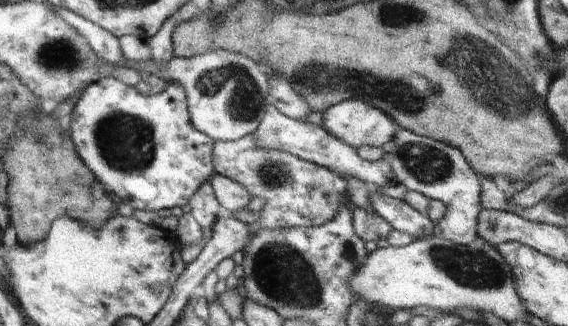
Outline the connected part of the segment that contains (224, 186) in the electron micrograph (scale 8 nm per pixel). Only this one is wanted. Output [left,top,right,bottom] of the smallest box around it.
[209,173,252,214]

